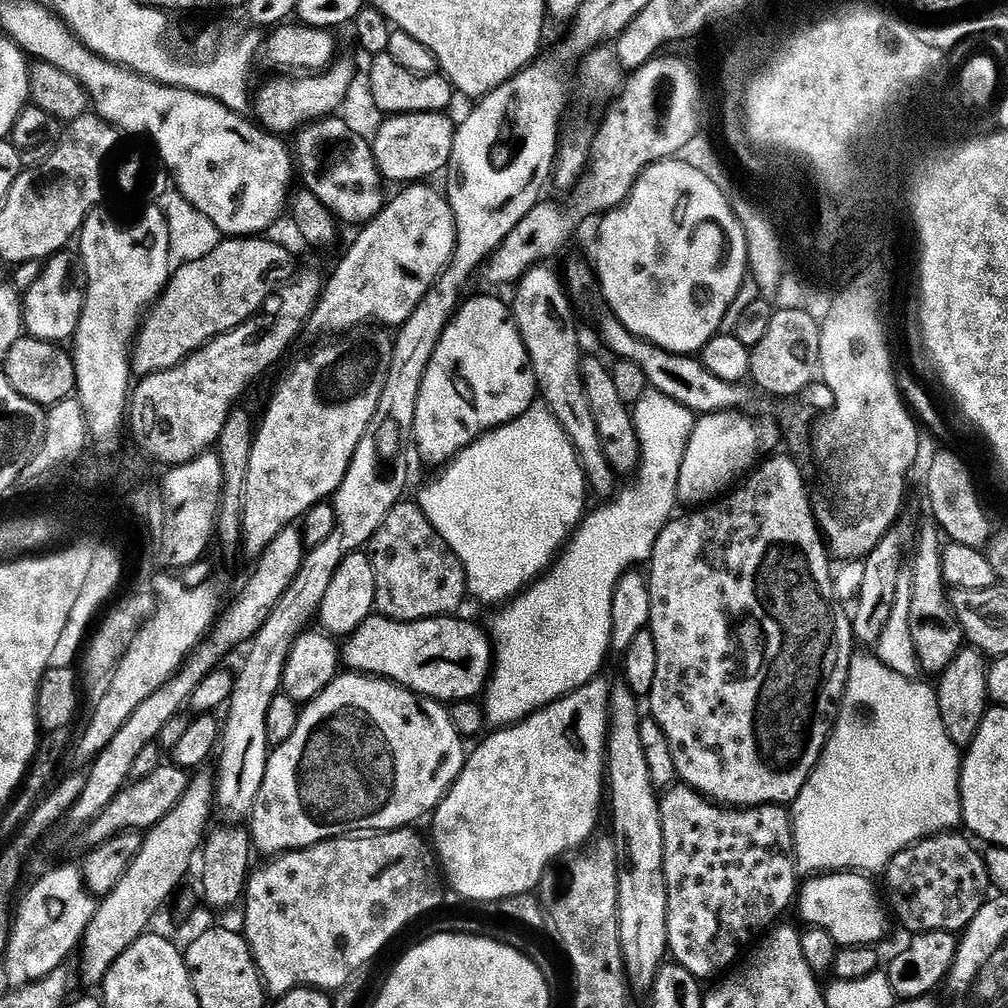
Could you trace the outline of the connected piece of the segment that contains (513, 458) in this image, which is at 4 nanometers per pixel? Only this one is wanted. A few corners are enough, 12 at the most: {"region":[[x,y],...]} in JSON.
{"region":[[526,415],[418,497],[468,578],[503,605],[580,522],[566,430]]}

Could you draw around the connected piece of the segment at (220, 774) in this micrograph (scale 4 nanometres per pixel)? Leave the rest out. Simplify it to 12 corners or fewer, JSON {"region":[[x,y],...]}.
{"region":[[291,645],[254,646],[221,733],[217,809],[236,824],[256,805],[266,716]]}

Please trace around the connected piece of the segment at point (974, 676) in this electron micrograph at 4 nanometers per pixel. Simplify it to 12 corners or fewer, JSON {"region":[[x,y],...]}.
{"region":[[961,647],[935,685],[942,726],[971,748],[989,715],[989,661]]}

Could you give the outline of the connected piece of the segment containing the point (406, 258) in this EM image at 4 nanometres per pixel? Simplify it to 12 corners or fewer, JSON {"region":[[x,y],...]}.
{"region":[[447,195],[389,199],[307,331],[407,322],[456,254]]}

